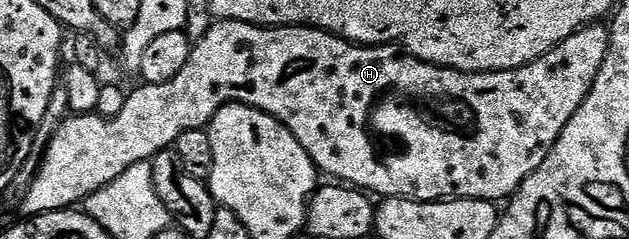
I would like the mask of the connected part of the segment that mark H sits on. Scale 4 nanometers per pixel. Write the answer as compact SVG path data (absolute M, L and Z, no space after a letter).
M215 20L211 28L200 41L193 44L189 54L189 62L185 62L181 74L177 78L169 78L169 82L160 84L143 84L134 93L128 95L125 102L125 110L121 114L110 118L98 114L88 114L85 116L68 115L66 120L61 122L61 126L53 134L53 138L47 144L42 153L43 161L39 164L39 173L36 171L32 175L30 184L27 185L23 196L23 216L36 216L42 212L52 212L62 208L70 208L78 205L80 202L93 192L97 192L107 184L113 182L125 171L129 170L135 163L145 163L155 159L158 152L166 152L174 145L175 139L185 130L194 128L206 129L211 123L213 114L221 110L227 104L244 104L250 108L261 110L269 114L286 126L301 142L303 149L309 154L309 158L314 162L316 169L323 172L327 178L334 178L347 186L354 186L368 194L374 194L379 198L390 198L396 196L402 200L445 200L448 198L458 198L460 200L490 200L492 202L506 201L515 195L519 188L545 162L549 150L557 142L561 130L577 114L581 102L589 94L597 74L607 57L607 51L611 45L611 34L608 25L603 22L587 24L583 28L576 30L565 42L553 46L549 54L537 58L520 68L505 70L504 72L458 72L452 68L438 68L435 64L427 64L423 60L408 54L402 47L394 44L377 44L374 46L364 46L362 44L352 44L350 40L343 39L342 36L335 36L331 32L325 32L321 28L312 28L310 26L260 26L257 24L246 24L240 20Z

